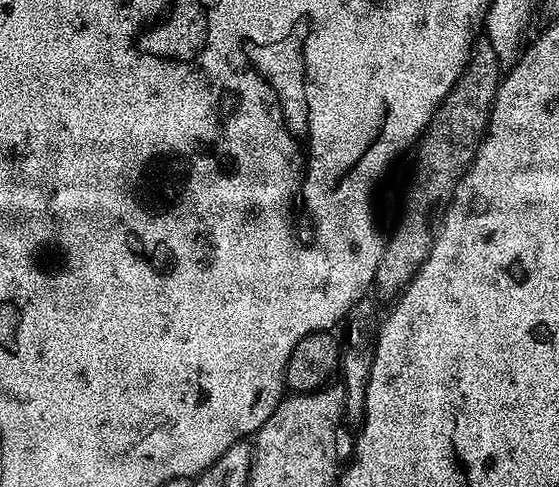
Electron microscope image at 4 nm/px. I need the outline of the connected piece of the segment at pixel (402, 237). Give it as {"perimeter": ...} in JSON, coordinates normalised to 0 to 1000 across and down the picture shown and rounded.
{"perimeter":[[[869,82],[853,84],[844,113],[837,117],[830,154],[816,166],[792,214],[780,224],[762,273],[742,302],[744,351],[723,398],[716,458],[701,483],[692,483],[687,499],[669,581],[671,602],[689,604],[696,616],[707,614],[766,530],[776,487],[776,452],[792,441],[839,337],[852,326],[859,292],[873,269],[873,242],[880,236],[896,158],[898,138],[891,115],[884,115],[884,99]]]}

